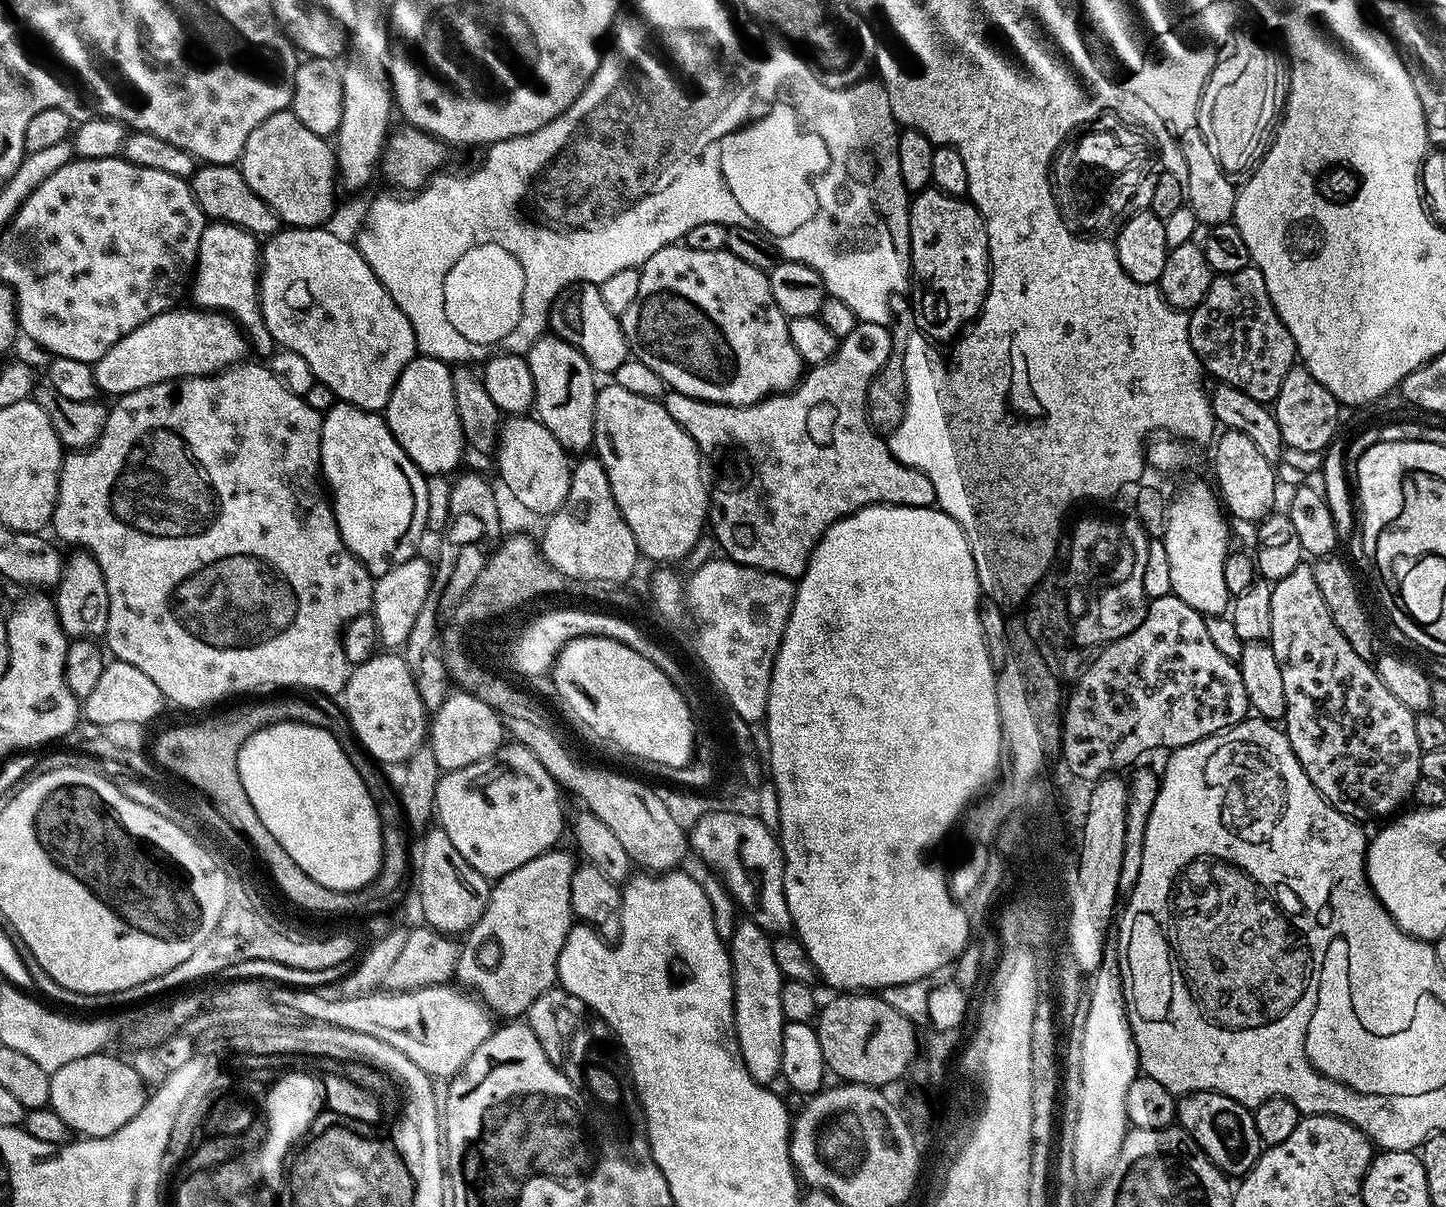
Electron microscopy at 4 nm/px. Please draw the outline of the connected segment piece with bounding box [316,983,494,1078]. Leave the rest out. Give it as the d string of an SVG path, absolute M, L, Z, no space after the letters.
M451 983L415 988L409 992L377 990L364 996L335 999L328 1000L323 995L316 999L316 1021L380 1038L402 1050L431 1078L455 1076L470 1054L474 1054L494 1030L494 1016L488 1005Z

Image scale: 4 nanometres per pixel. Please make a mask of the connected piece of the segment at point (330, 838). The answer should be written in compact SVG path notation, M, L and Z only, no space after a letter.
M285 720L271 724L255 732L238 750L236 759L238 774L250 798L250 806L262 818L262 826L274 834L274 838L294 858L294 862L314 882L332 891L358 892L367 889L380 872L384 857L380 811L374 806L366 782L354 770L350 758L342 750L335 731L313 724L295 724Z

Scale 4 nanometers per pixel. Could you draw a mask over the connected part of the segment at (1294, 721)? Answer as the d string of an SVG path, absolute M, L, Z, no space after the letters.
M1311 563L1294 566L1286 578L1272 584L1270 643L1274 658L1278 658L1278 670L1282 670L1282 690L1286 690L1282 728L1288 733L1288 741L1302 770L1306 770L1306 778L1314 782L1327 804L1351 820L1365 822L1399 813L1405 807L1403 804L1411 801L1414 786L1421 778L1420 743L1414 731L1416 713L1402 706L1402 702L1382 686L1375 667L1342 638L1342 630L1338 630L1334 618L1330 618L1322 590L1318 590Z

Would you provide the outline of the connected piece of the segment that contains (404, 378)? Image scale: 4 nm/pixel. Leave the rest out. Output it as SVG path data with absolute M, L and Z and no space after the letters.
M420 354L408 363L390 394L386 419L394 438L402 446L402 450L406 450L408 457L420 467L421 472L429 477L444 476L447 472L455 473L461 467L460 459L463 458L464 452L466 453L466 445L458 422L458 410L454 406L452 368L443 360Z

